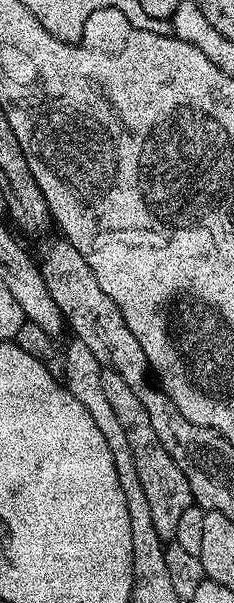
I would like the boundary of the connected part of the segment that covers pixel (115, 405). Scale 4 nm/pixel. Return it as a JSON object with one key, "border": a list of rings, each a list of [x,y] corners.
{"border":[[[108,369],[102,370],[103,393],[107,393],[107,402],[115,417],[119,417],[119,425],[123,425],[123,433],[127,433],[127,445],[131,445],[131,457],[135,457],[135,473],[139,473],[139,485],[143,485],[143,493],[147,493],[147,506],[151,508],[151,522],[155,525],[155,533],[163,541],[173,541],[176,537],[178,522],[188,507],[194,506],[191,485],[187,485],[187,477],[183,477],[183,469],[175,465],[171,453],[163,449],[163,441],[155,433],[151,425],[151,417],[147,409],[143,409],[143,401],[135,397],[131,385],[123,381],[119,373]]]}

